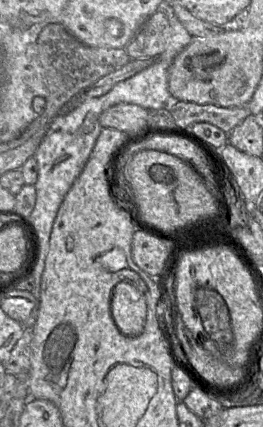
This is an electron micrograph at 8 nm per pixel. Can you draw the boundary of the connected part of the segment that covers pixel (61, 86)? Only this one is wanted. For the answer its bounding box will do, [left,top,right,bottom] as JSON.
[20,23,131,138]

